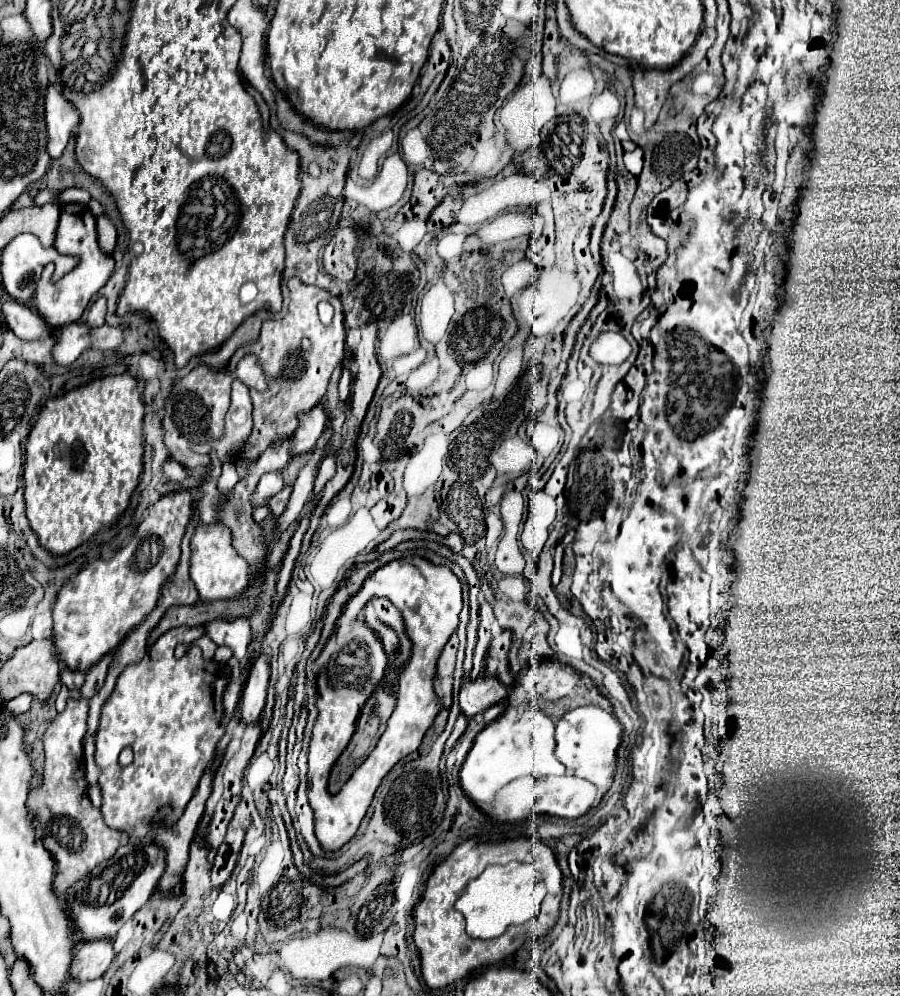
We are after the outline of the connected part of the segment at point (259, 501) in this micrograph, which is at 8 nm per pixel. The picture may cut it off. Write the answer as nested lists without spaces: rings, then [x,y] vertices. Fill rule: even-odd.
[[[268,472],[258,480],[258,488],[252,494],[252,506],[264,506],[266,500],[276,496],[284,488],[282,478],[278,472]]]

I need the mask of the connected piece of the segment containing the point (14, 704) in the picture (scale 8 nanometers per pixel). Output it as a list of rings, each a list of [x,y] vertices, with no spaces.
[[[22,694],[15,699],[6,703],[6,708],[14,714],[14,716],[23,714],[30,709],[32,696],[30,694]]]

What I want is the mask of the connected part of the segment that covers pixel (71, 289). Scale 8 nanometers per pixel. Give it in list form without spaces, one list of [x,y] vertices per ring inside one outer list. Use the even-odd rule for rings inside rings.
[[[62,204],[60,208],[60,222],[56,230],[56,240],[54,240],[54,250],[58,254],[66,256],[76,256],[80,262],[76,268],[72,268],[66,276],[62,276],[58,282],[52,282],[54,274],[54,264],[48,264],[42,272],[42,278],[38,282],[34,300],[38,306],[38,312],[46,320],[50,320],[50,326],[62,328],[70,322],[80,320],[84,308],[88,306],[90,298],[108,282],[110,274],[114,272],[114,258],[112,254],[106,254],[98,246],[98,232],[96,232],[96,218],[90,212],[88,206],[84,204]]]

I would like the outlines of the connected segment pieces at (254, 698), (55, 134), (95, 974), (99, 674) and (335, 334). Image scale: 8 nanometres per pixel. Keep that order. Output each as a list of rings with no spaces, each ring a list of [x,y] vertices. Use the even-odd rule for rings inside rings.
[[[262,652],[248,674],[248,680],[244,684],[242,692],[242,706],[240,706],[240,718],[242,722],[250,724],[260,720],[262,708],[266,704],[266,690],[268,690],[268,678],[270,678],[270,664],[268,656]]]
[[[48,84],[46,88],[44,118],[48,128],[48,154],[52,158],[58,158],[64,152],[70,136],[76,132],[80,116],[78,110],[72,108],[72,104],[62,96],[62,92],[54,84]]]
[[[100,938],[100,940],[90,940],[78,946],[72,966],[70,966],[70,976],[76,980],[96,980],[102,978],[104,972],[110,968],[114,962],[116,952],[112,948],[112,940]]]
[[[106,654],[98,664],[94,664],[88,672],[86,672],[86,682],[84,686],[80,688],[80,696],[84,700],[90,700],[104,684],[106,680],[106,672],[108,672],[108,666],[110,666],[110,660],[112,660],[112,654]]]
[[[292,278],[288,282],[288,288],[290,288],[288,314],[282,320],[266,320],[262,324],[258,340],[238,348],[228,362],[228,368],[234,370],[238,360],[244,354],[254,352],[268,378],[266,392],[256,392],[250,388],[250,398],[252,398],[252,406],[254,406],[254,414],[252,414],[254,428],[252,428],[252,436],[250,436],[246,448],[240,454],[250,460],[258,458],[272,440],[276,440],[280,436],[292,436],[296,432],[296,428],[300,424],[298,414],[308,412],[310,408],[314,408],[320,402],[320,398],[326,392],[332,370],[344,358],[344,334],[346,332],[344,332],[344,316],[342,316],[340,298],[332,296],[330,292],[326,292],[318,286],[302,284],[300,278]],[[320,300],[328,300],[334,306],[334,320],[330,326],[322,326],[322,322],[318,320],[316,304]],[[302,338],[308,338],[312,342],[312,348],[308,352],[302,352],[302,348],[300,348]]]

